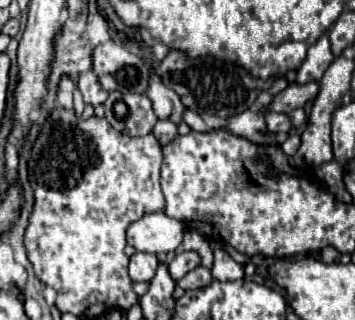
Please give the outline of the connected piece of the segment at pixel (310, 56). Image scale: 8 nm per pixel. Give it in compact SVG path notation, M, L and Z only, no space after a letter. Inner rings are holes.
M323 34L313 46L309 46L303 64L297 68L297 82L305 84L311 80L321 80L321 76L325 74L325 70L331 66L333 60L335 56L331 52L329 36Z

